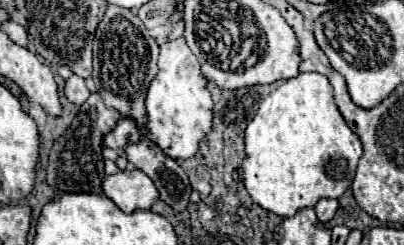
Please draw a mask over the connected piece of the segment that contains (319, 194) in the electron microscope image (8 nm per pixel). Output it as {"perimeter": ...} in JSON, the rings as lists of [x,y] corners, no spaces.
{"perimeter":[[[301,73],[299,77],[277,85],[263,99],[257,115],[245,129],[245,153],[243,183],[251,199],[275,215],[293,217],[305,207],[315,207],[323,197],[341,197],[353,183],[363,147],[359,137],[349,129],[349,125],[345,125],[345,119],[333,101],[333,87],[329,79],[321,73]]]}

